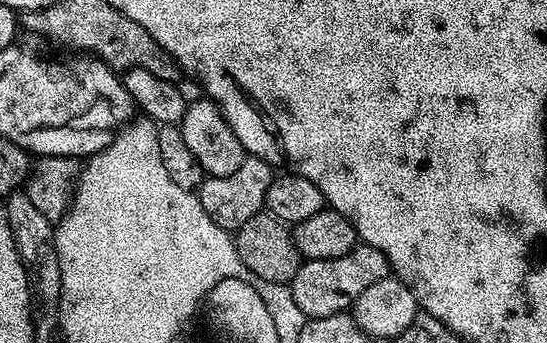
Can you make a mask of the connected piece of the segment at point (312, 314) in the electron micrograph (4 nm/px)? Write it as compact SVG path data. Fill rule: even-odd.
M358 245L346 257L337 259L304 259L301 262L298 273L294 273L291 281L291 289L294 293L294 301L298 301L298 309L308 319L318 317L330 317L347 312L358 297L374 281L382 281L389 278L390 268L386 257L378 249Z

